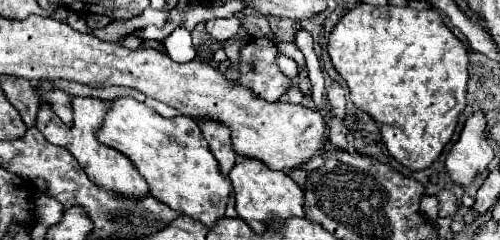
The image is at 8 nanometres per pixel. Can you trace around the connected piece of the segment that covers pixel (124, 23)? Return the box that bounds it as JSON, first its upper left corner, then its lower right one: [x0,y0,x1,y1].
[91,16,139,42]

